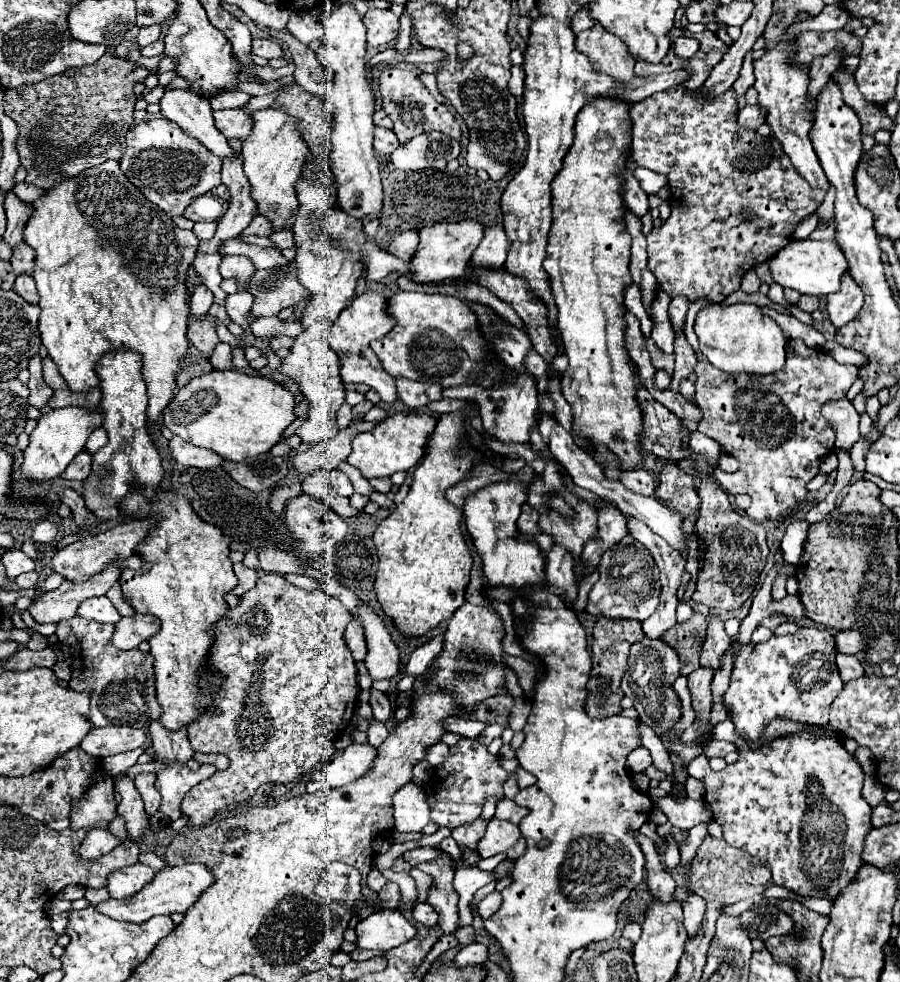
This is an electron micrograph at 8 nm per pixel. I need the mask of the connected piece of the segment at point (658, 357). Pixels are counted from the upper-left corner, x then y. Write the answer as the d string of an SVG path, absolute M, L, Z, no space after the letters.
M652 338L646 340L646 346L648 346L652 364L656 366L656 370L666 370L668 374L672 374L674 372L674 356L666 356L664 352L660 352L660 348L656 346L656 342Z

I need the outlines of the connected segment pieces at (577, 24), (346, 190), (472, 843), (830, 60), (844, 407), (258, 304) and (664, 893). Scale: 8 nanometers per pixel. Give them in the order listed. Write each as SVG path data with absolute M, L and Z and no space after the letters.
M582 10L582 12L574 14L574 20L572 20L572 32L574 34L580 34L582 30L592 28L592 26L594 26L594 20L590 18L590 10Z
M342 4L326 22L326 36L316 56L330 74L334 126L332 126L332 166L338 178L338 204L356 220L376 220L382 214L382 182L380 162L376 158L374 140L374 104L376 96L366 76L366 28L352 4Z
M478 818L474 824L466 824L462 828L456 828L452 830L452 838L456 840L456 844L460 848L470 848L470 850L476 850L476 844L480 840L480 836L484 834L486 830L486 822L482 818Z
M842 50L830 52L828 56L814 58L812 68L810 68L810 100L816 106L816 94L826 86L828 78L838 70L842 62Z
M840 400L840 402L824 404L822 412L836 428L836 444L832 452L834 454L838 454L840 450L848 452L860 440L860 432L858 432L860 416L856 414L854 406L848 400Z
M294 262L282 268L256 270L254 278L248 282L248 290L254 296L252 314L258 318L276 316L282 308L296 306L310 298L310 292L296 278Z
M636 832L634 836L638 836L638 840L640 840L640 844L642 844L642 852L644 852L644 856L646 856L646 870L648 870L646 882L648 882L648 890L650 890L650 894L652 894L656 900L668 904L670 900L674 900L676 882L674 882L674 878L670 876L670 872L664 868L664 864L662 864L662 860L660 860L660 854L656 852L654 842L652 842L648 836L640 834L640 832Z

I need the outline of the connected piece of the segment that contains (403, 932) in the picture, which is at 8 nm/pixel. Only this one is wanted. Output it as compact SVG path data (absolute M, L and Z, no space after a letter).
M376 912L356 926L356 948L388 952L416 936L416 928L402 912Z

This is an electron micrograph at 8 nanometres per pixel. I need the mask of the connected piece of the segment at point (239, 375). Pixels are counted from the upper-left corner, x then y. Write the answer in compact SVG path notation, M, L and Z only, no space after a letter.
M212 370L190 380L162 412L162 422L172 434L178 434L194 446L214 450L232 462L268 452L282 440L286 426L294 422L294 418L294 396L286 388L268 378L238 370Z

